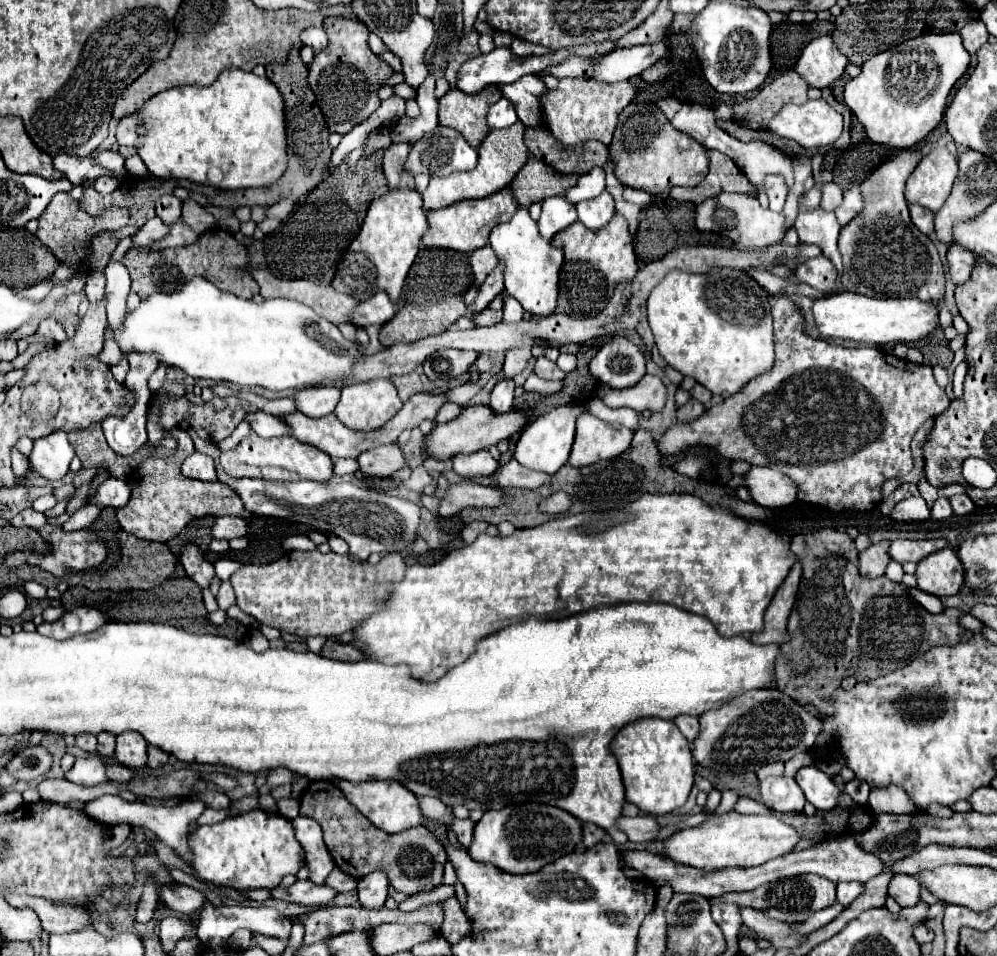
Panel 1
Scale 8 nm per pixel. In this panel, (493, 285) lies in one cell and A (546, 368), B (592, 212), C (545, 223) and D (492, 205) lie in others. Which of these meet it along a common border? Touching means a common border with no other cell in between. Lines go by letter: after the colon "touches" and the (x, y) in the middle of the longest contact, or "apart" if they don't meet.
A: apart
B: apart
C: apart
D: apart

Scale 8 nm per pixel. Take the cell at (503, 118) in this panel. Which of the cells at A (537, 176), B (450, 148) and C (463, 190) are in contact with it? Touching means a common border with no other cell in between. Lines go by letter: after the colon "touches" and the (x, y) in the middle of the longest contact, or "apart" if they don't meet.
A: apart
B: apart
C: touches (504, 127)

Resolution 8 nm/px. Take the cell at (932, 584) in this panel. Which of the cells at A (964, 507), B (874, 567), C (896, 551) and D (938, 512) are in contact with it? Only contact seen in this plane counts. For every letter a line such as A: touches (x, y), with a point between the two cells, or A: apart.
A: apart
B: apart
C: touches (932, 553)
D: apart

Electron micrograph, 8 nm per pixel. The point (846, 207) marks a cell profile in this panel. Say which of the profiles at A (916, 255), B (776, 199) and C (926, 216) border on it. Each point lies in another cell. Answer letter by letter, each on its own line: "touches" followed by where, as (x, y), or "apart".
A: touches (862, 205)
B: apart
C: apart

